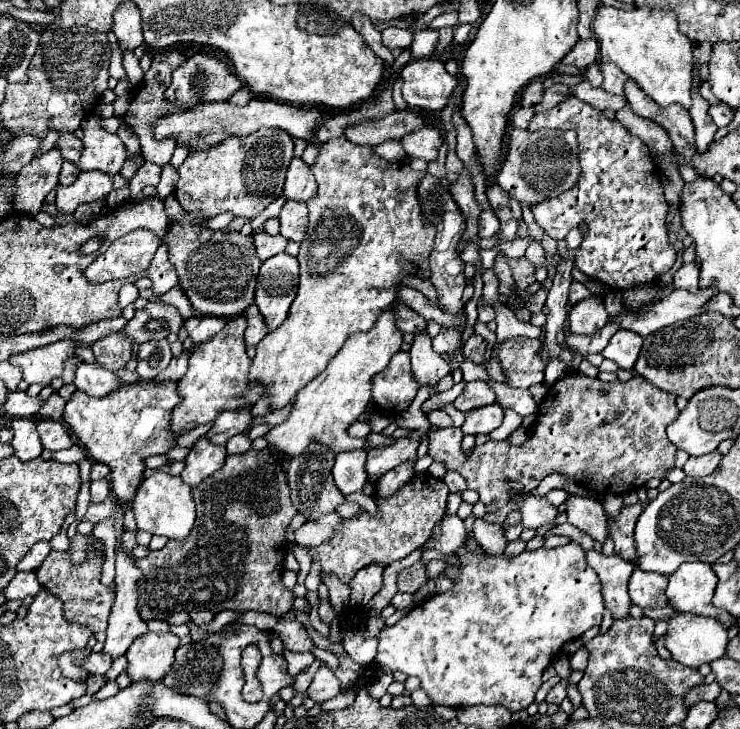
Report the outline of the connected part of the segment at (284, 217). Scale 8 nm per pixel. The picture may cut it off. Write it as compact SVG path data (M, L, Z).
M287 200L279 214L279 220L281 220L281 236L285 236L287 240L293 240L293 242L301 242L305 238L305 230L307 230L305 202Z

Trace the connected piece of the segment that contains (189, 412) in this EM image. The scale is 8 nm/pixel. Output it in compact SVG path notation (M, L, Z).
M237 316L227 322L227 326L201 344L189 358L189 370L187 374L179 380L179 396L183 402L173 410L173 432L183 432L189 424L201 426L213 422L221 412L225 410L239 410L249 404L253 404L263 392L259 386L251 388L249 384L249 368L251 360L245 354L245 342L243 342L243 332L245 332L245 318Z

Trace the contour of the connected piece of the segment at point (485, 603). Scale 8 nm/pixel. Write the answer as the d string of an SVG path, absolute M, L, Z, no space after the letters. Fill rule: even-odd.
M569 542L567 546L559 546L559 548L537 548L533 552L521 552L519 556L491 556L485 550L465 550L465 546L455 550L455 556L459 560L459 572L457 578L453 580L453 588L441 594L435 594L431 598L427 598L425 602L421 602L417 608L413 608L409 614L405 614L399 622L395 622L393 626L385 626L385 630L379 632L379 644L377 644L377 654L375 654L375 662L369 674L369 668L365 670L365 674L361 676L361 680L365 678L377 678L381 672L405 672L407 676L417 676L421 680L421 688L427 692L427 696L441 706L473 706L473 704L499 704L505 706L509 712L517 712L517 710L525 710L533 700L535 700L535 692L541 686L541 674L543 670L551 664L553 656L559 652L559 648L573 640L579 638L585 630L589 630L591 626L601 624L601 616L605 610L603 604L603 596L601 596L601 584L597 574L589 568L589 564L585 562L585 550L575 544Z

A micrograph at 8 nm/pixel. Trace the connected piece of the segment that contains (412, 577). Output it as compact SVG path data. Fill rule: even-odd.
M415 562L413 566L401 570L397 584L401 592L415 592L419 586L423 586L427 582L427 574L425 574L425 564L423 562Z

